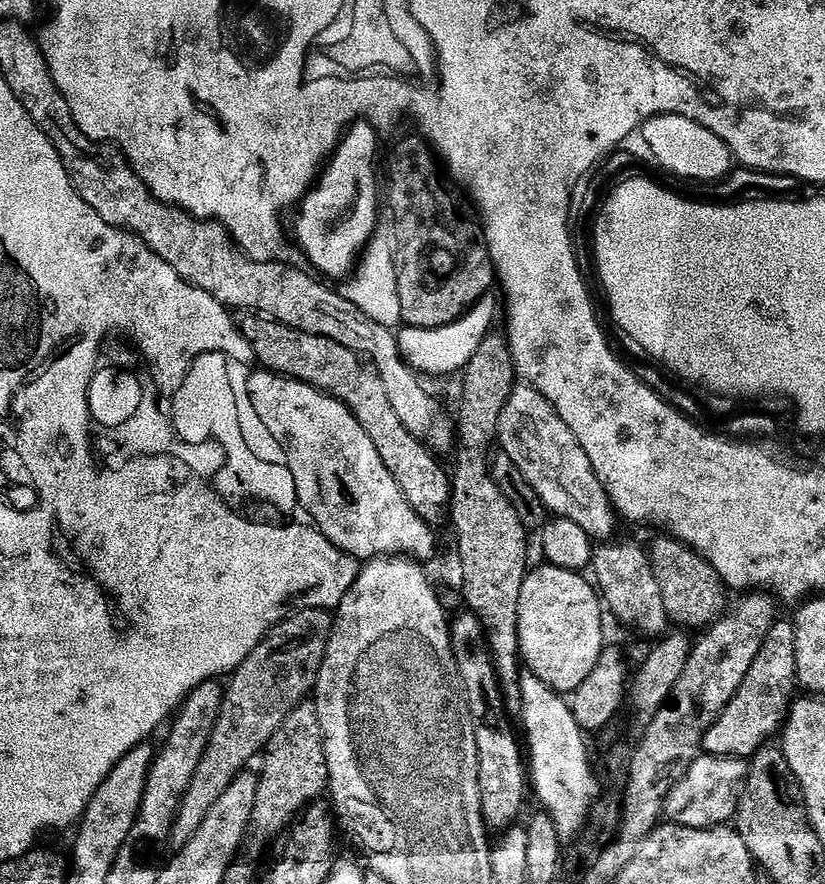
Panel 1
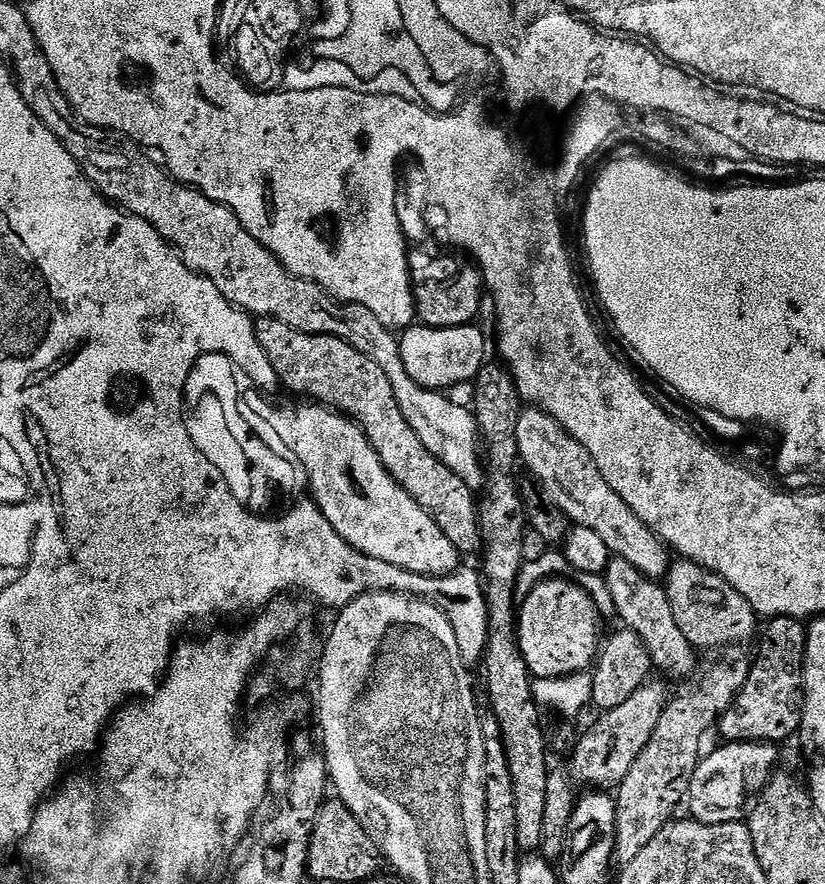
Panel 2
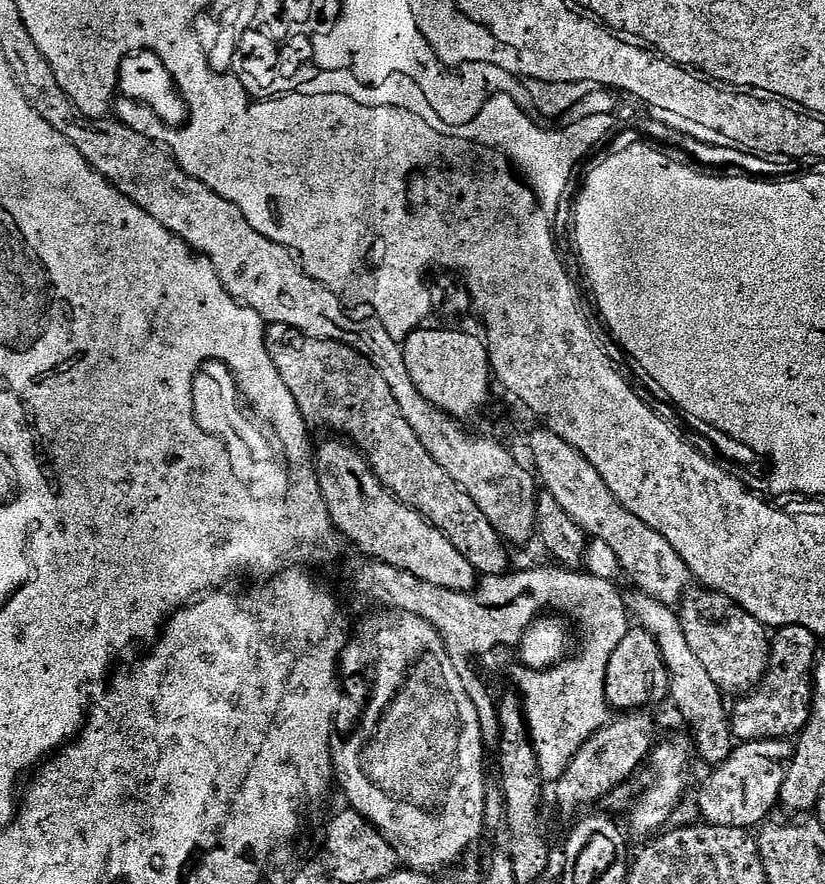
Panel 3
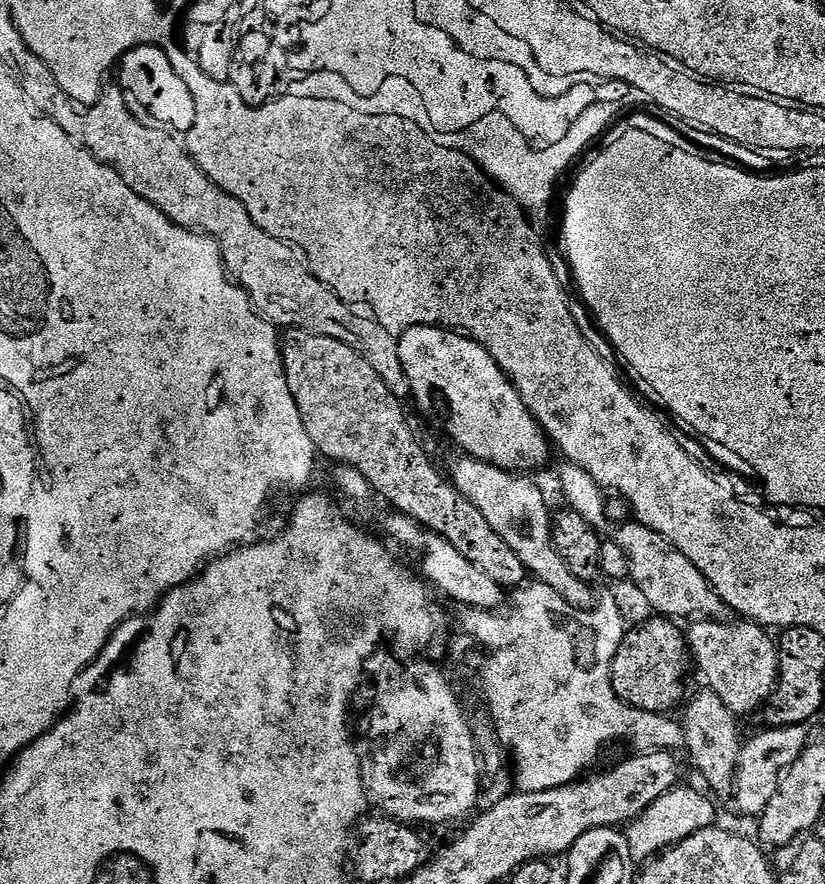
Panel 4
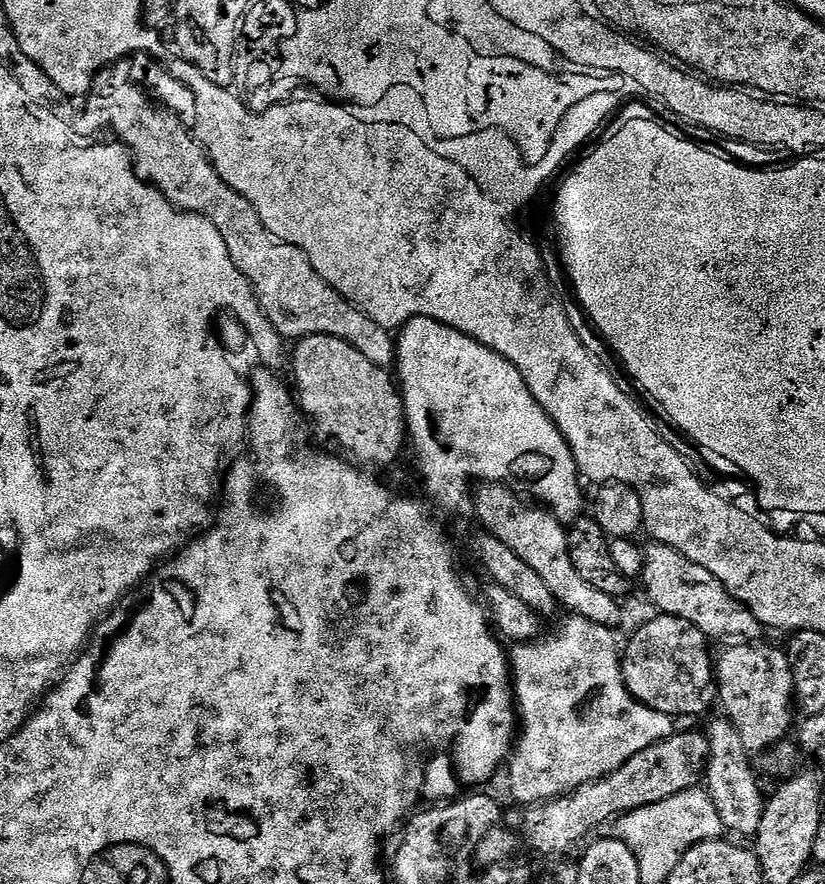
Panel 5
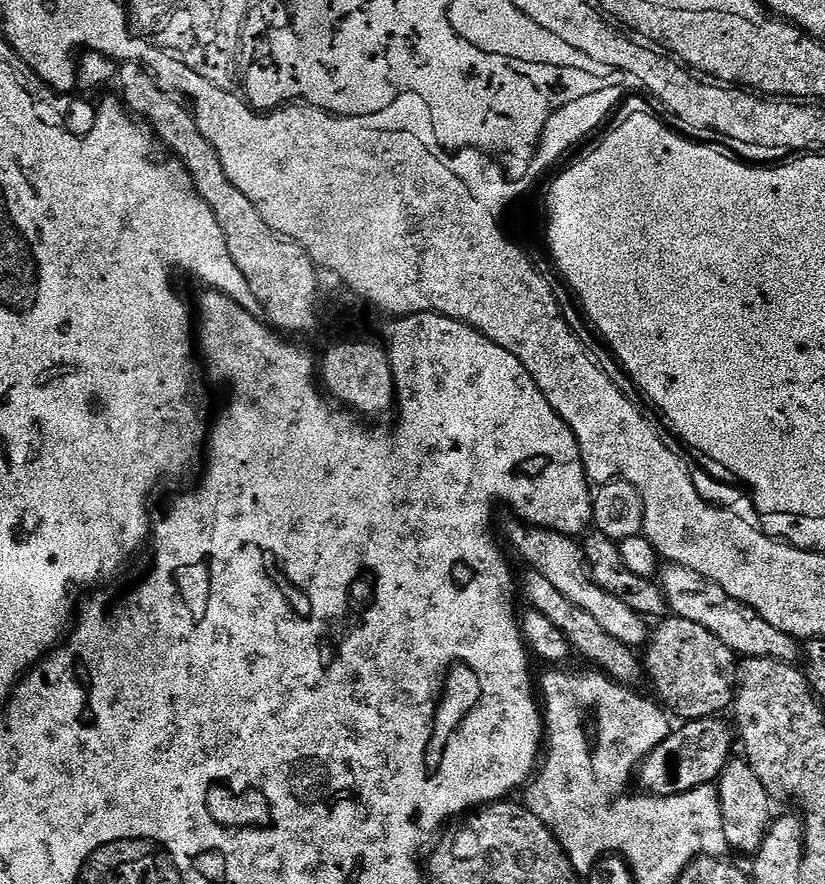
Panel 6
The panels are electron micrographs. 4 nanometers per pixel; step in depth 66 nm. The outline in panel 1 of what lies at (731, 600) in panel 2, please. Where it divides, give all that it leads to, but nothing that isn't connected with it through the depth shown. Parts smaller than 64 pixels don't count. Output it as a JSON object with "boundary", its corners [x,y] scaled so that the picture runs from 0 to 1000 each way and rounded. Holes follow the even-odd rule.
{"boundary":[[[813,604],[800,605],[805,606],[798,607],[792,613],[790,620],[788,619],[788,630],[793,653],[802,667],[802,678],[810,691],[811,702],[830,712],[857,712],[868,705],[870,695],[879,691],[876,690],[878,678],[885,673],[884,666],[873,655],[873,650],[868,648],[862,636],[847,629],[842,620],[835,620]],[[824,706],[830,706],[830,708]]]}

